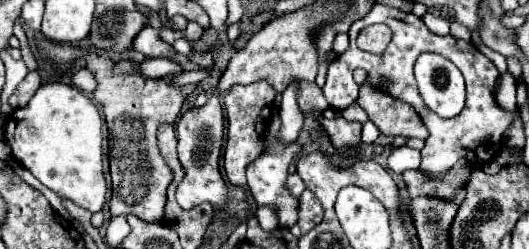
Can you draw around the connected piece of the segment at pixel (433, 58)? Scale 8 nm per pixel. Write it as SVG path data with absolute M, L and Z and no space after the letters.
M425 52L415 62L418 90L437 116L453 118L465 104L465 82L455 64L441 54Z

